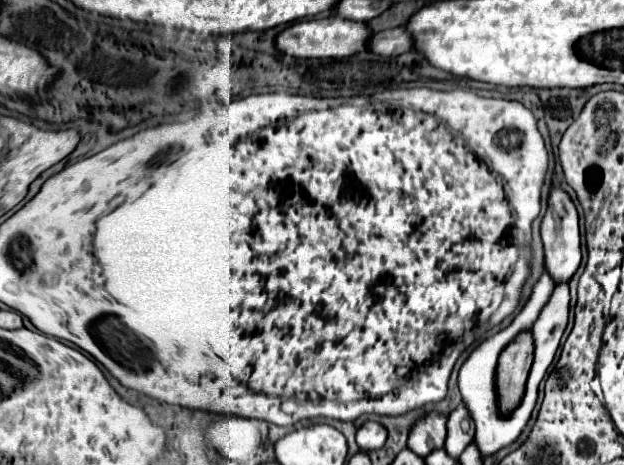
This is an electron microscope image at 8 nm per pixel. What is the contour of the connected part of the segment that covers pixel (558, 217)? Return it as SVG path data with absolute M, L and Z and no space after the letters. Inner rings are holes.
M553 188L551 196L549 196L549 208L545 212L545 218L541 222L541 238L545 244L545 266L547 272L551 274L555 284L563 284L563 282L571 282L571 278L575 276L577 268L581 266L581 242L579 242L579 218L577 218L577 210L575 204L571 202L571 198L559 190Z

